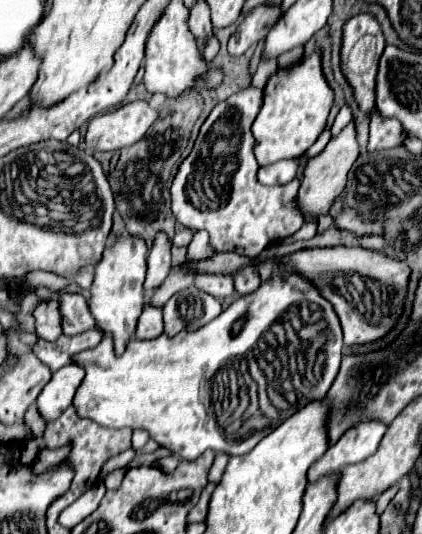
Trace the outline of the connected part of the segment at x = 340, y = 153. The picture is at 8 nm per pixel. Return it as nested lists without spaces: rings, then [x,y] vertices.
[[[351,120],[337,136],[333,136],[329,140],[329,144],[325,146],[325,150],[311,158],[303,180],[301,180],[301,188],[299,188],[299,208],[303,210],[303,214],[311,214],[311,216],[319,216],[329,212],[331,202],[343,192],[345,188],[345,180],[347,180],[347,172],[353,166],[353,162],[359,156],[359,144],[357,144],[357,132],[355,132],[355,120]]]

